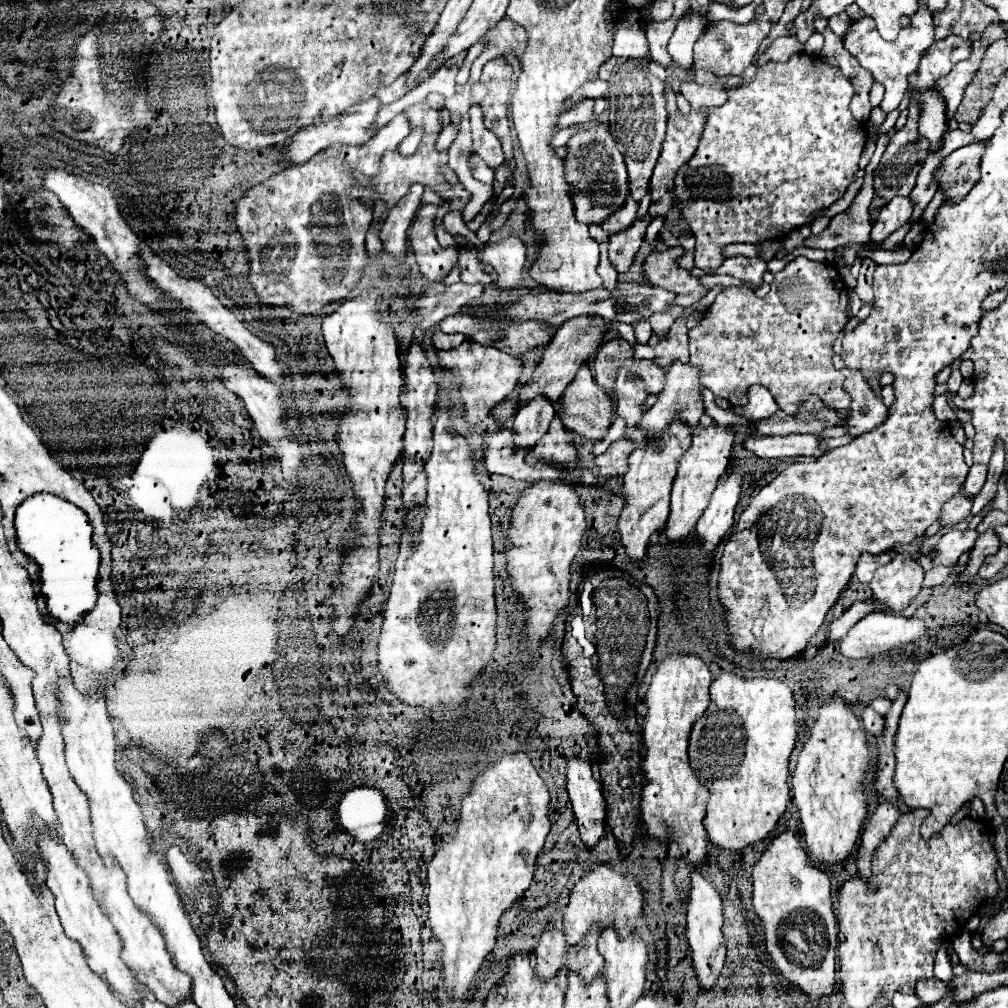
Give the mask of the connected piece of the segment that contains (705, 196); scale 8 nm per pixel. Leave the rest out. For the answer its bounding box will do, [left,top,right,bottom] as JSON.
[669,52,867,270]

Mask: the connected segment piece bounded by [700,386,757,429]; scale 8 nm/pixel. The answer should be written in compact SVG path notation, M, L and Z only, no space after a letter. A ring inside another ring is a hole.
M701 386L701 394L703 396L703 402L705 412L710 415L720 425L743 425L752 429L757 425L757 422L749 422L744 418L735 416L731 411L719 408L714 403L714 395L710 390Z

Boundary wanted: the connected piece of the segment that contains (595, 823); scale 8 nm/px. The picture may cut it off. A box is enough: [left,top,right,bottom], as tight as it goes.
[567,758,605,850]

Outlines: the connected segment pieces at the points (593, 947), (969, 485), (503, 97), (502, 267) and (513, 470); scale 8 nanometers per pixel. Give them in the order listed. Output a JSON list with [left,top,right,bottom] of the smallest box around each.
[[535,928,603,982],[963,464,987,496],[481,58,513,160],[473,238,527,290],[483,432,563,482]]

